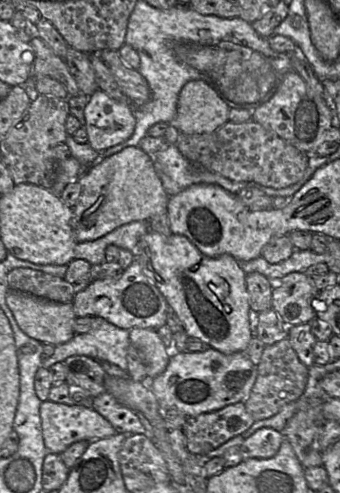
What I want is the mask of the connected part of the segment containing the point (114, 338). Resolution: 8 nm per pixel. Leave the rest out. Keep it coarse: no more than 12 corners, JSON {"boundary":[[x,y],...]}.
{"boundary":[[101,317],[55,346],[49,369],[81,355],[127,371],[129,331]]}

